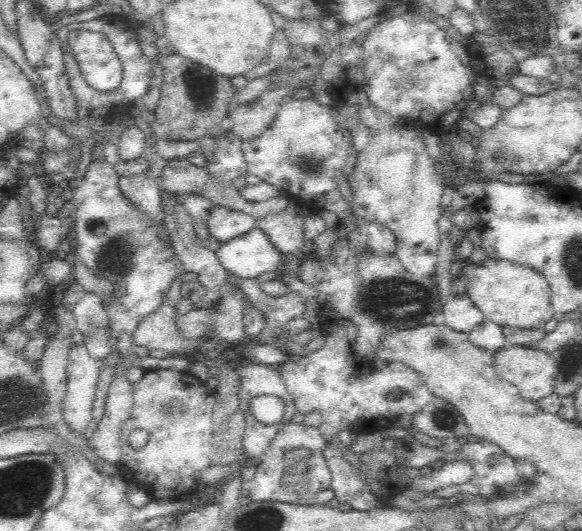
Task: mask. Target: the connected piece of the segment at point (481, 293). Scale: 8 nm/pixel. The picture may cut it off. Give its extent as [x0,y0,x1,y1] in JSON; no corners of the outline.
[459,257,554,328]

